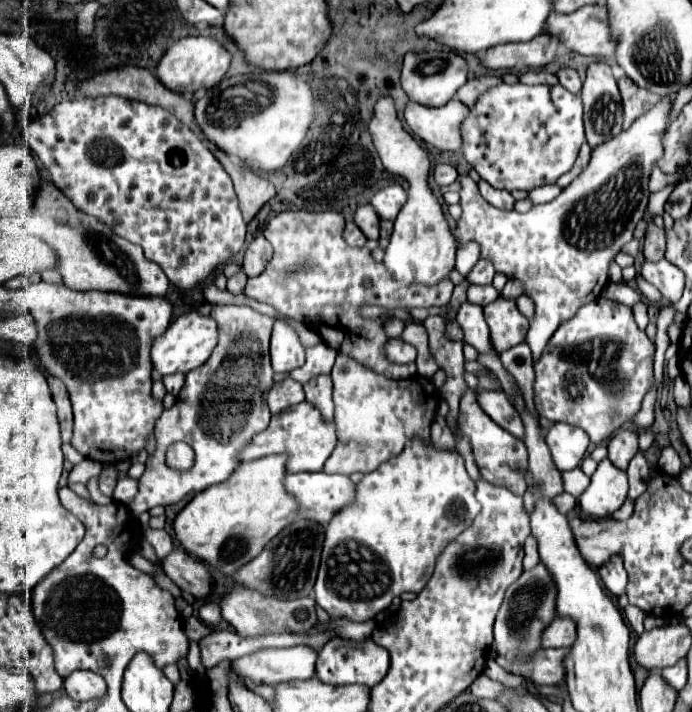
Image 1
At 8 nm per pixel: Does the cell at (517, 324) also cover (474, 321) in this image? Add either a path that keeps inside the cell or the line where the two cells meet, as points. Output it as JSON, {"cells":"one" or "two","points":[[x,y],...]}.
{"cells":"two","points":[[483,307],[484,316],[487,325],[490,329],[491,341],[493,342],[493,347],[495,348],[496,353]]}

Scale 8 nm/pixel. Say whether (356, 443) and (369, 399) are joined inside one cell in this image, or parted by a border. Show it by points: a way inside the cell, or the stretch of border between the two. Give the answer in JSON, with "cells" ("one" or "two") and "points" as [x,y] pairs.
{"cells":"one","points":[[368,421]]}

